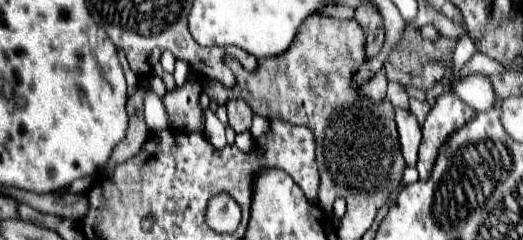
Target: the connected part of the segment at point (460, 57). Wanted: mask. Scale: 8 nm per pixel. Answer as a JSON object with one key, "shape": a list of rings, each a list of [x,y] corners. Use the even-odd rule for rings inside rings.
{"shape":[[[463,35],[459,41],[457,41],[457,47],[455,47],[455,51],[453,51],[453,75],[459,79],[459,75],[457,75],[457,71],[465,65],[465,61],[469,61],[469,57],[473,55],[473,53],[477,53],[477,49],[475,47],[471,47],[471,39],[467,37],[467,35]]]}

